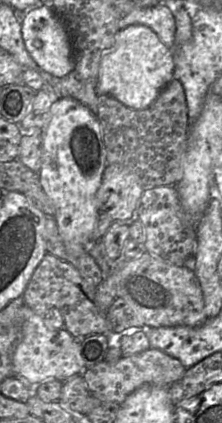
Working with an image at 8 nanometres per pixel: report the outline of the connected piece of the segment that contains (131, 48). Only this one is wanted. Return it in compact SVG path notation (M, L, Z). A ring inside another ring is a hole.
M132 25L116 34L113 46L102 56L96 90L99 95L112 96L128 108L144 110L173 79L172 50L148 26Z

